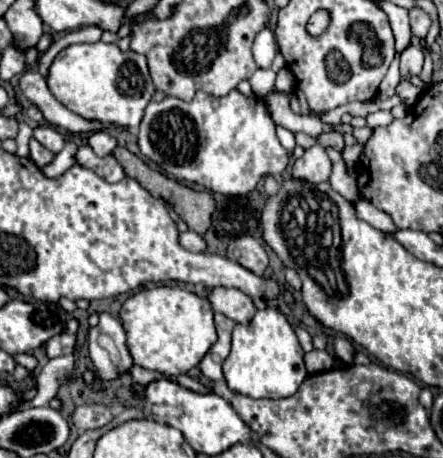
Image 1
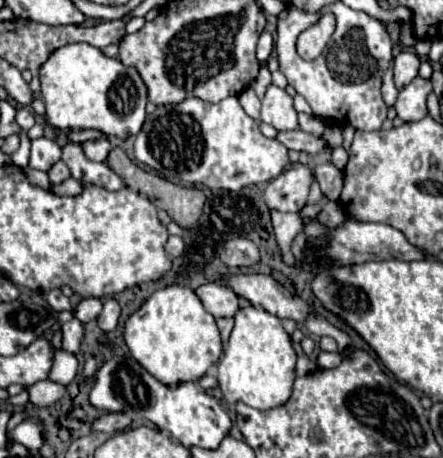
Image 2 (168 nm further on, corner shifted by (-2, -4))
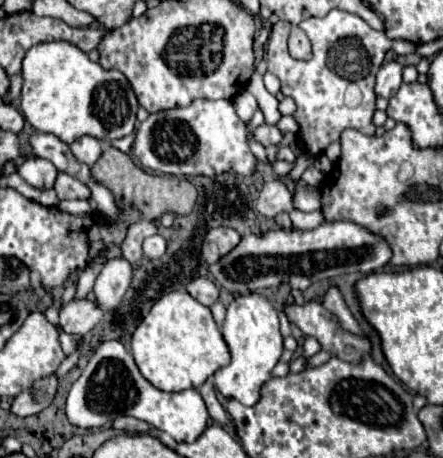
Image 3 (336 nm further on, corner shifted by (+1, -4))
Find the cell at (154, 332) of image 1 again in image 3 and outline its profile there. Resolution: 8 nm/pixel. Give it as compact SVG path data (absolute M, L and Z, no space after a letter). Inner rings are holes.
M187 290L161 296L131 334L131 354L141 374L163 392L199 388L213 372L229 364L229 348L213 322L211 310L199 304Z

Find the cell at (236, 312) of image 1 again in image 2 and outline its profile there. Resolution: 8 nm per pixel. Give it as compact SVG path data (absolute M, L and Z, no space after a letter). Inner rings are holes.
M208 282L196 288L196 296L204 304L204 308L214 316L234 316L238 312L238 296L232 292L232 288L218 284L218 282Z

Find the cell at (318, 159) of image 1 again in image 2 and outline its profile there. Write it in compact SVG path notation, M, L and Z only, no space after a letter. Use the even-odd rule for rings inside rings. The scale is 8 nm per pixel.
M294 164L290 170L284 170L282 176L268 182L264 190L264 200L270 210L300 212L302 204L306 204L310 184L310 168L306 164Z

